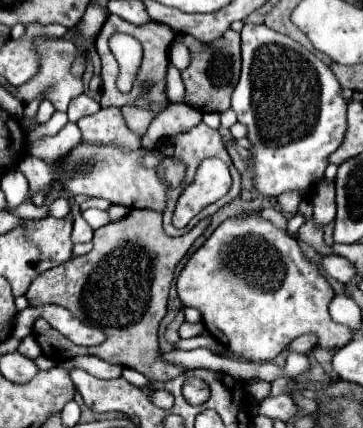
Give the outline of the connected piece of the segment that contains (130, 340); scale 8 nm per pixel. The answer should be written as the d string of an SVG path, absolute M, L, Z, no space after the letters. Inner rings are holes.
M132 210L130 216L110 222L94 232L94 248L84 256L74 256L68 262L36 276L26 292L32 306L58 304L68 308L80 320L102 322L106 342L94 348L76 346L66 336L50 328L48 322L34 322L34 338L44 356L66 360L80 354L94 354L110 364L130 366L150 380L176 378L186 368L164 362L158 350L158 326L166 316L166 302L174 270L194 240L204 234L210 218L200 220L188 234L172 238L162 228L162 214L154 210Z

